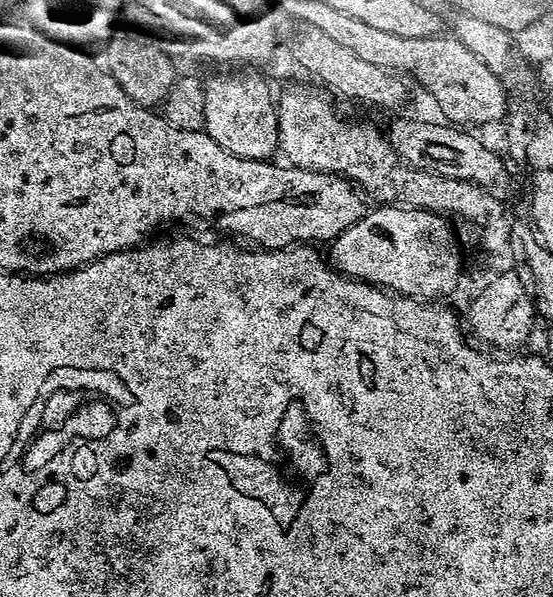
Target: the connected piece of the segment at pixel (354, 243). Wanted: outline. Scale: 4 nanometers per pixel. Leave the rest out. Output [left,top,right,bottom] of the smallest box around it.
[328,205,462,301]

